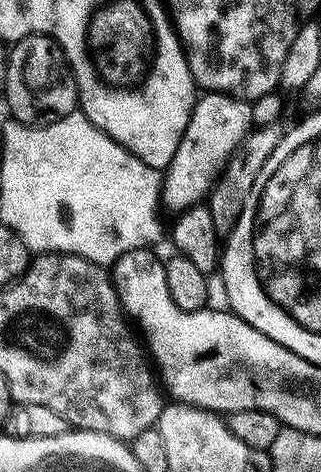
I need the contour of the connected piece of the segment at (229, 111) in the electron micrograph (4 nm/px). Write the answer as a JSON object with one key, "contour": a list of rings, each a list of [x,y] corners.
{"contour":[[[216,92],[202,93],[193,103],[191,120],[187,120],[183,140],[179,140],[179,148],[175,148],[175,156],[163,174],[161,201],[164,209],[180,212],[204,203],[218,174],[244,142],[252,126],[251,105],[244,98]]]}

